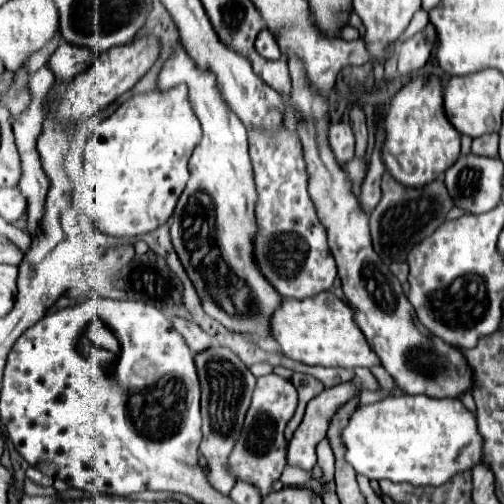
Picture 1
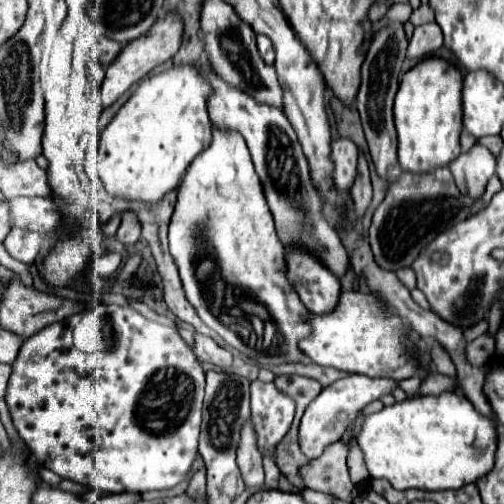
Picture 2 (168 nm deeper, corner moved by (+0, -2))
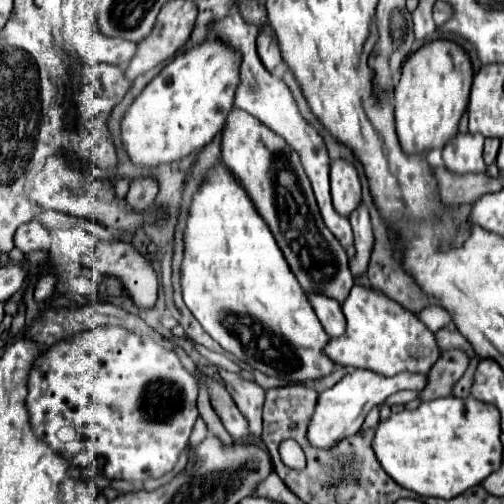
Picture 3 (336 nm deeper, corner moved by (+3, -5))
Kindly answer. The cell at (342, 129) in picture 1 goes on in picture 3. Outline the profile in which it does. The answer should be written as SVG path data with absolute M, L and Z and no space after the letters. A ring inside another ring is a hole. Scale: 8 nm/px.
M338 158L330 164L330 188L332 188L332 204L334 208L350 216L350 212L360 204L360 178L352 162Z

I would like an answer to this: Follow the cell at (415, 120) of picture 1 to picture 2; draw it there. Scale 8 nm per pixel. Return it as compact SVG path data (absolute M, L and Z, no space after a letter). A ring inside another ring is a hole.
M427 57L403 75L393 111L399 135L399 163L405 171L433 171L449 165L461 153L461 81L461 71L441 57Z

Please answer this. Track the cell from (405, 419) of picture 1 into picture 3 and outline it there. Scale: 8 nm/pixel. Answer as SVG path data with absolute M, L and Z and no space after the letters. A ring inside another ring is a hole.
M438 398L420 402L416 410L402 410L380 420L374 428L372 450L386 474L420 496L454 498L478 486L502 460L500 414L476 398Z

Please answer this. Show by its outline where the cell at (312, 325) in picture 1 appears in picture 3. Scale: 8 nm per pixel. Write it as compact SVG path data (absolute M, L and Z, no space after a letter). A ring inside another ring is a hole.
M354 284L342 304L342 312L346 316L346 332L338 338L330 338L322 348L322 354L338 366L364 368L382 376L396 376L400 372L428 374L440 358L434 334L418 320L416 314L402 308L382 292Z

